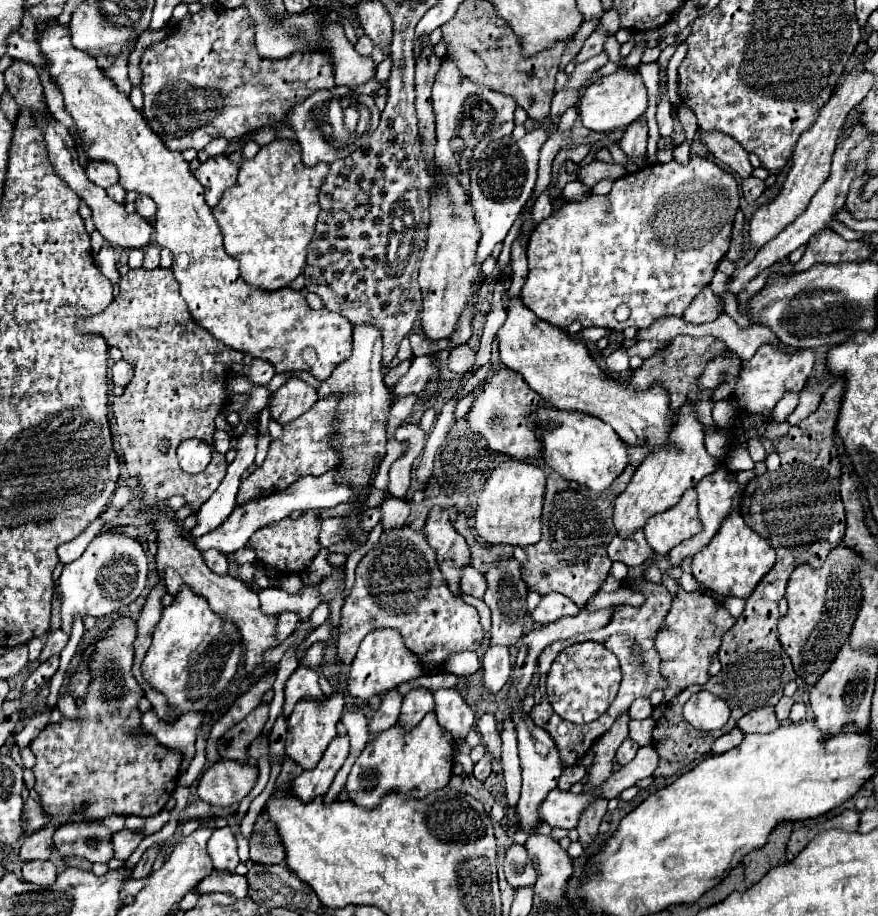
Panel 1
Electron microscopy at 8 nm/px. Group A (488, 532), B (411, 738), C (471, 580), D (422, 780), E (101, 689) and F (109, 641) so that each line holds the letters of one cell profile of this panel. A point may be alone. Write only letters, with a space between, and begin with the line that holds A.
A
B D
C
E F

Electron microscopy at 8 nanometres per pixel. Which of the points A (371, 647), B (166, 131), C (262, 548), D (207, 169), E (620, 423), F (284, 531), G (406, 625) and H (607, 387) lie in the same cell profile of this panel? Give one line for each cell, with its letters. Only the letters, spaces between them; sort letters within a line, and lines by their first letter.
A
B
C F
D
E H
G

